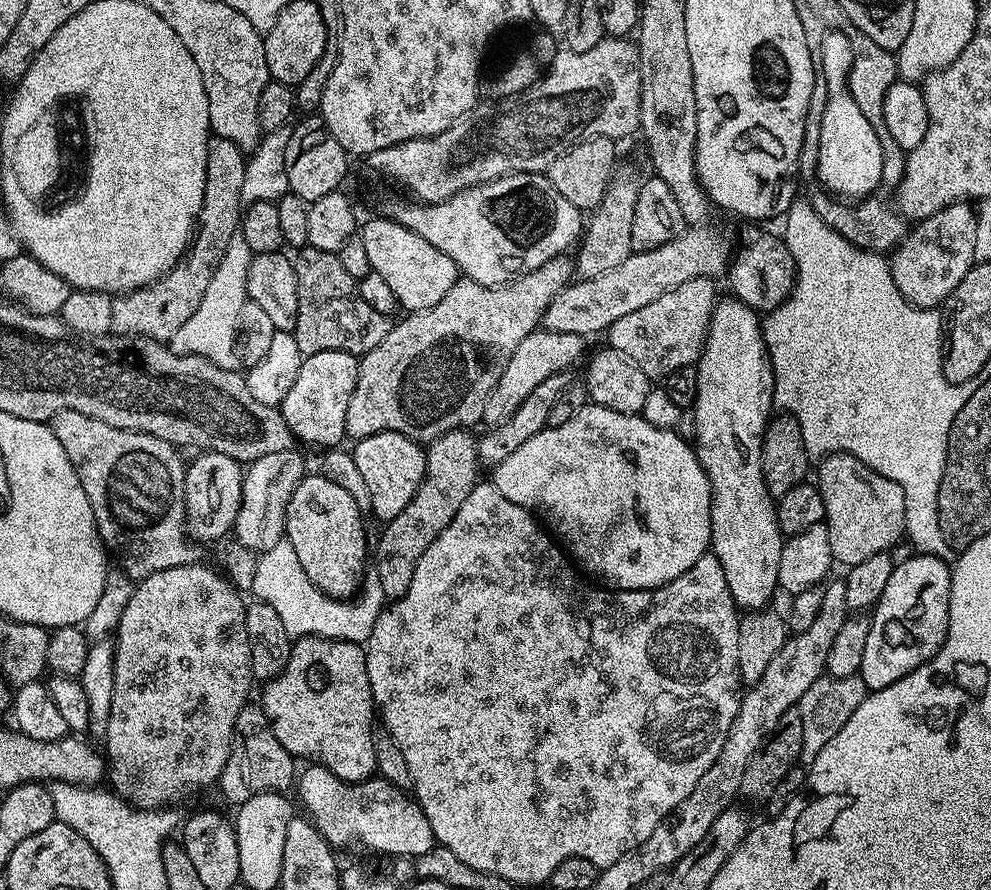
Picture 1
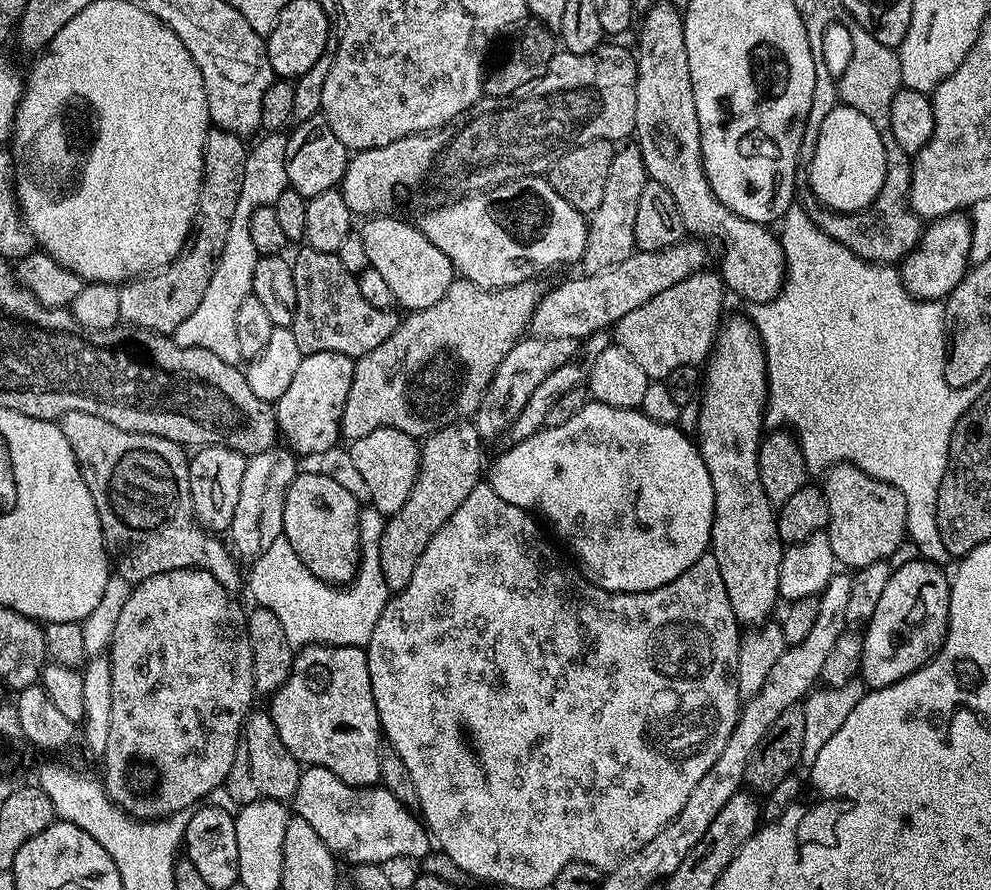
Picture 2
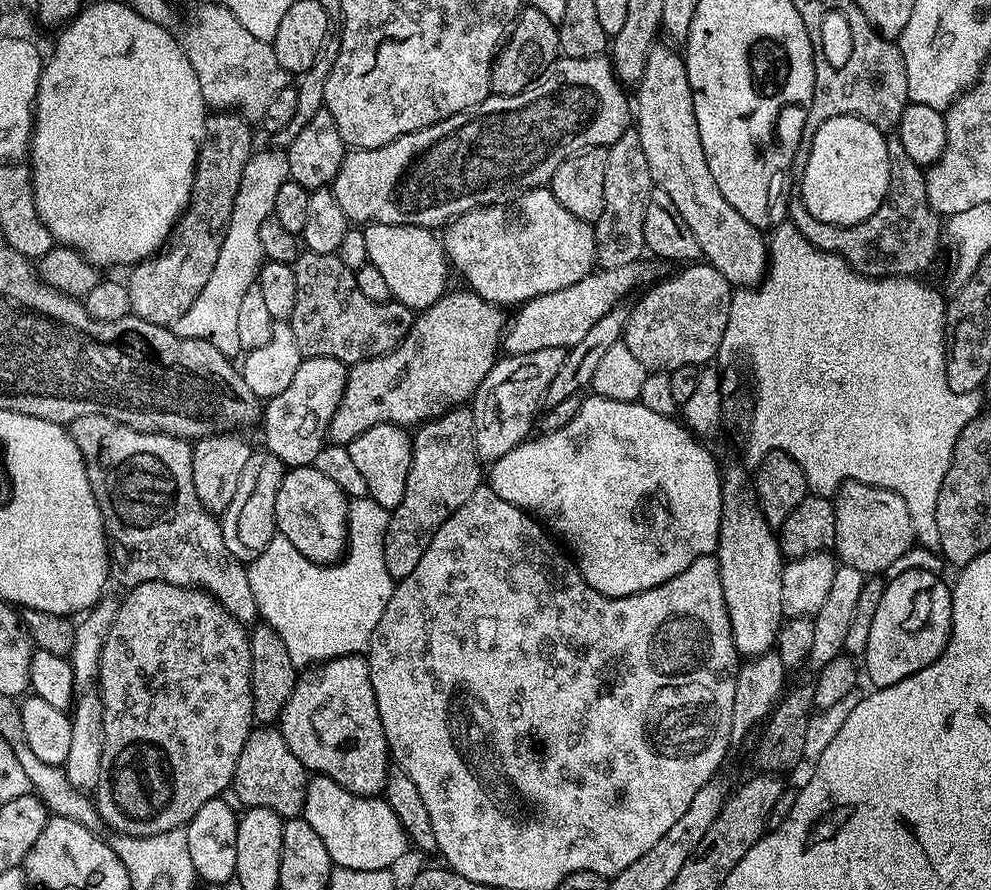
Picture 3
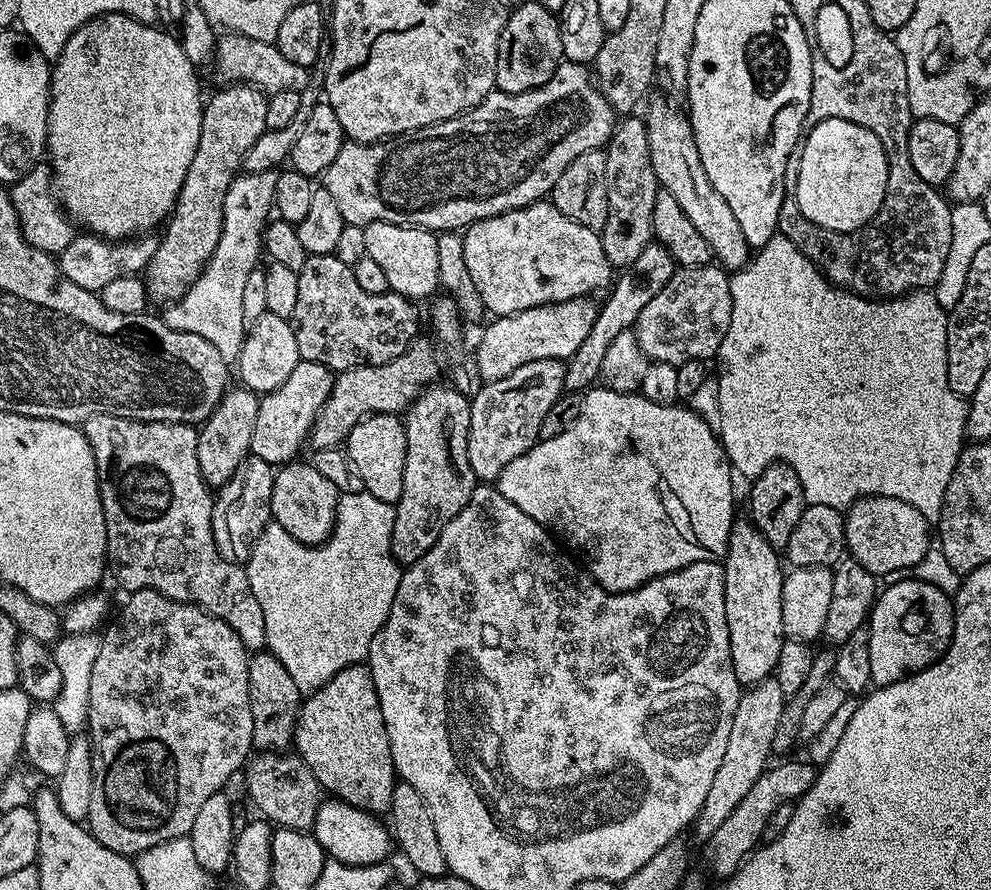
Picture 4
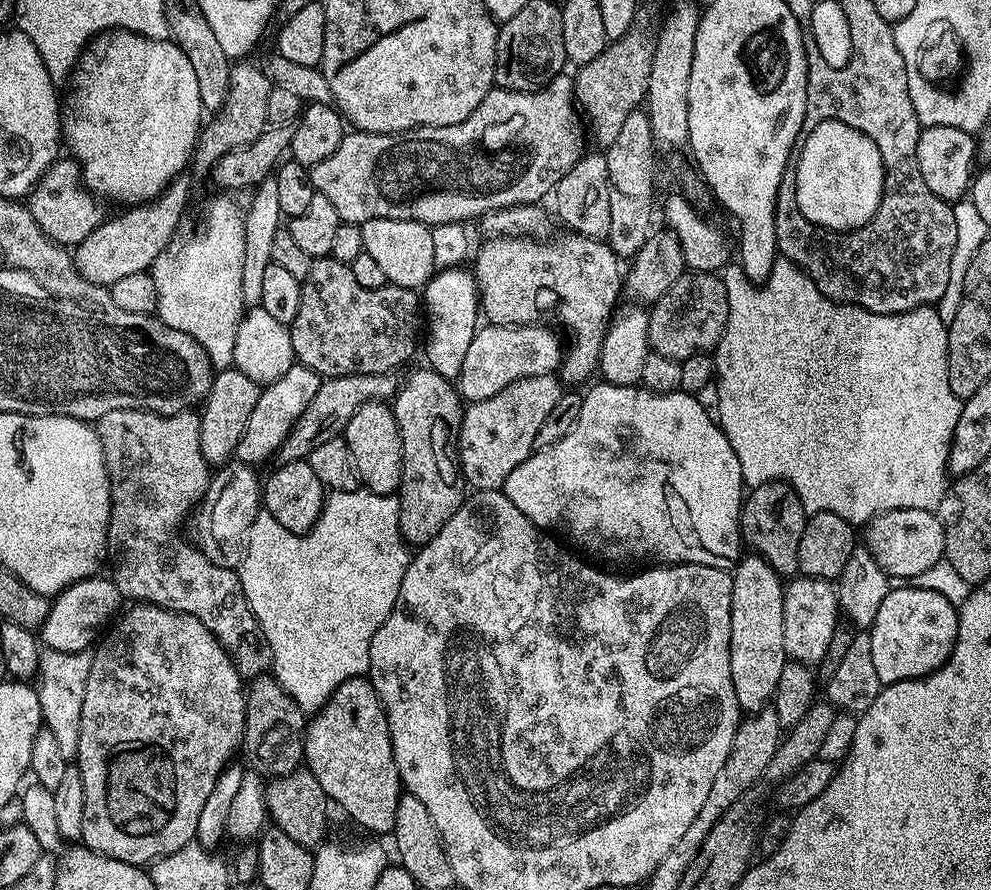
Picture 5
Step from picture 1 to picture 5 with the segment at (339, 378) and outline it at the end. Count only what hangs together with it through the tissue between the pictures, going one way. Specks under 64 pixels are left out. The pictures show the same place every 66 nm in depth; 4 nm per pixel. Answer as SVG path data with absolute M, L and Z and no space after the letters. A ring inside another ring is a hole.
M295 362L277 381L263 385L258 403L254 405L254 410L250 410L246 430L242 430L242 438L238 438L235 459L244 466L260 466L263 460L271 461L284 439L292 433L302 410L306 410L306 406L310 406L314 399L314 394L318 394L321 383L322 378L318 373Z

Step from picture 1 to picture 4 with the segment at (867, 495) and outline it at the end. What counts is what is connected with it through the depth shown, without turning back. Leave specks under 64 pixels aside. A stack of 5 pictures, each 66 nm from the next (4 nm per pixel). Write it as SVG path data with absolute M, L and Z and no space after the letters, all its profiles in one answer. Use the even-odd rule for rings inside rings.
M862 496L855 500L844 516L844 546L847 555L877 578L899 568L910 570L928 553L930 522L906 502L885 496Z

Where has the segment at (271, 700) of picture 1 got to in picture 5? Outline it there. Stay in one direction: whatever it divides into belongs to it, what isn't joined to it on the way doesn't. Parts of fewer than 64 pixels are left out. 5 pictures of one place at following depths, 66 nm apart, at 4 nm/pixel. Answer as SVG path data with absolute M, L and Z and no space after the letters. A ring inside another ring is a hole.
M351 676L307 721L304 730L303 763L308 771L318 778L318 786L328 795L329 801L336 804L356 824L361 824L368 832L391 833L394 814L398 814L398 798L402 794L400 775L392 753L392 739L388 729L388 719L382 702L374 690L372 681L364 676Z

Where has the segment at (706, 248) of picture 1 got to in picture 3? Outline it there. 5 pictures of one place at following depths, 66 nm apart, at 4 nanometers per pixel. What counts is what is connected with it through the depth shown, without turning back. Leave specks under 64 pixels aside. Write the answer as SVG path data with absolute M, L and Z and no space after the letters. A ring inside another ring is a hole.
M644 262L617 268L600 268L593 270L586 278L574 282L574 286L566 286L562 290L554 290L550 294L536 296L519 305L516 317L511 317L502 336L502 348L509 356L530 354L534 350L547 348L569 349L582 342L590 326L598 322L612 308L619 308L624 299L639 286L648 276L648 268Z

